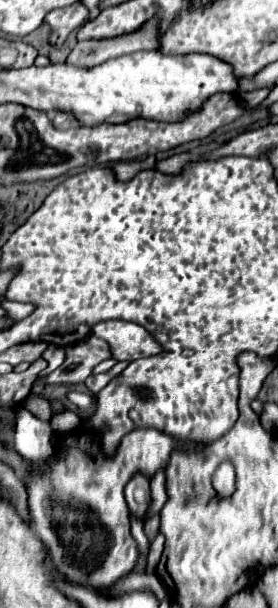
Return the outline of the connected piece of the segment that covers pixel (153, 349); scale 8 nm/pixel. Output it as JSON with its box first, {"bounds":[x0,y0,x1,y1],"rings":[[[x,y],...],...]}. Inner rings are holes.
{"bounds":[92,321,162,361],"rings":[[[100,321],[92,328],[92,335],[108,341],[112,357],[116,361],[134,361],[138,357],[150,357],[162,353],[162,347],[142,327],[132,321]]]}

